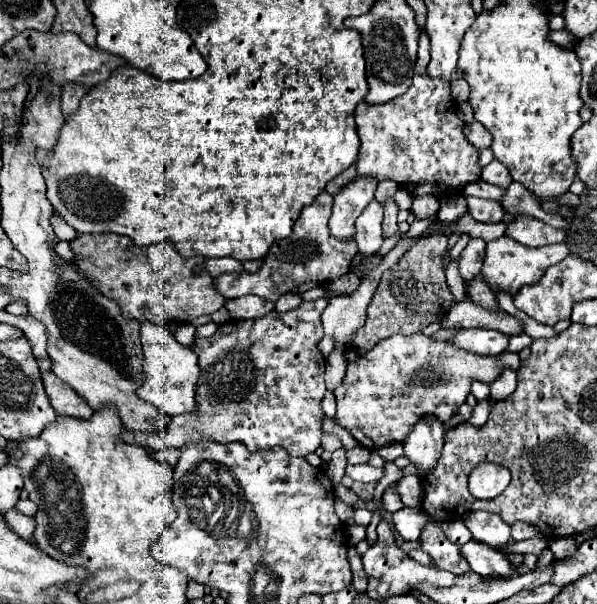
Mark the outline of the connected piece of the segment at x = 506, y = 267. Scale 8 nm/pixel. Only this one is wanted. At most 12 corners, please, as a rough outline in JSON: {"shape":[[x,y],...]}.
{"shape":[[486,244],[482,280],[510,296],[570,254],[566,244]]}

